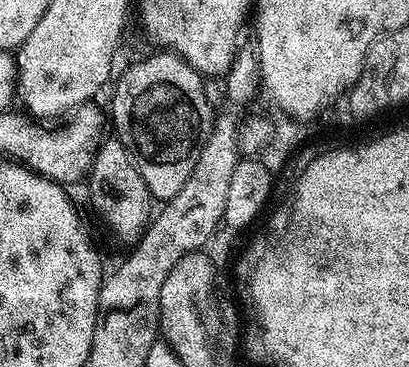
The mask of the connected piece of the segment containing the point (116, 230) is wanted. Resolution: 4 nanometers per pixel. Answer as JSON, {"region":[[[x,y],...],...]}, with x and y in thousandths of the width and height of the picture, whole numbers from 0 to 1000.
{"region":[[[259,379],[237,406],[227,450],[218,455],[215,501],[218,545],[247,586],[249,605],[267,619],[269,638],[308,670],[335,665],[379,586],[379,548],[359,518],[359,496],[350,496],[350,474],[340,474],[325,422],[293,379]]]}

